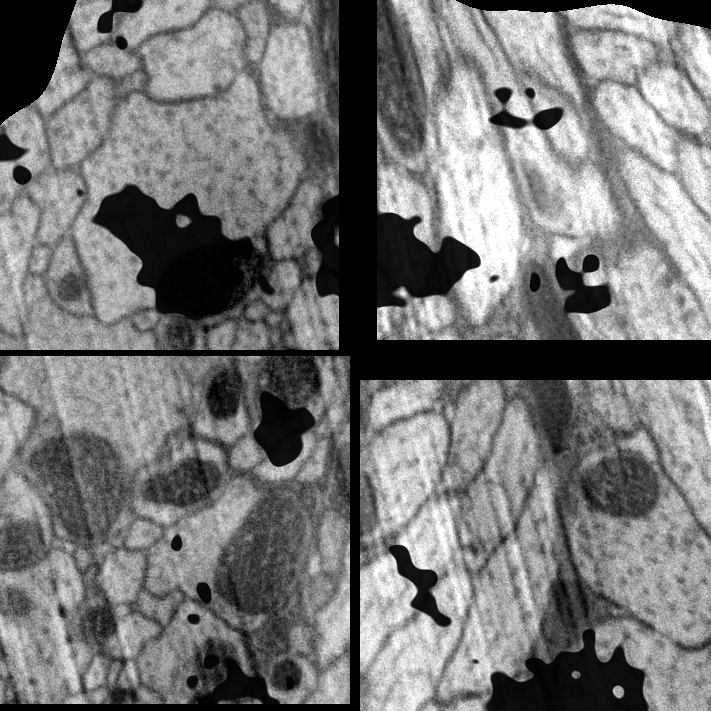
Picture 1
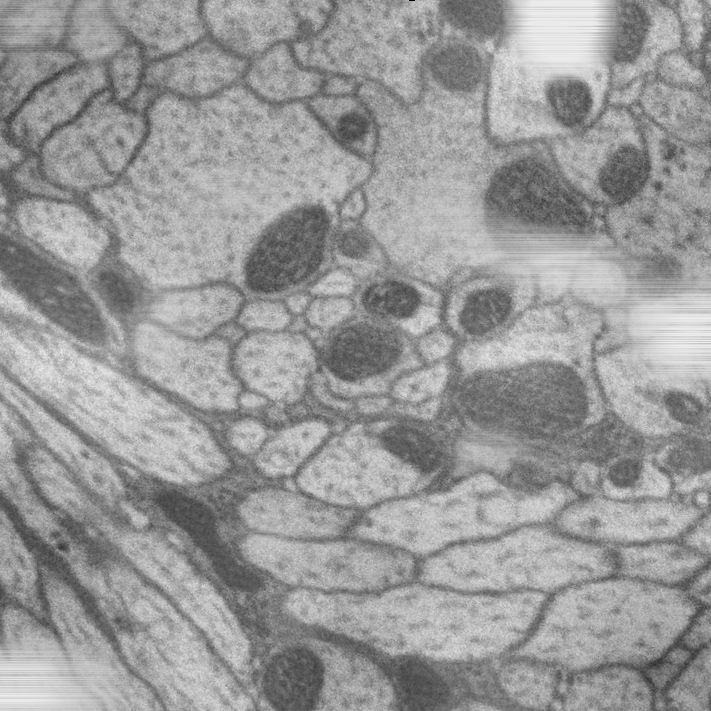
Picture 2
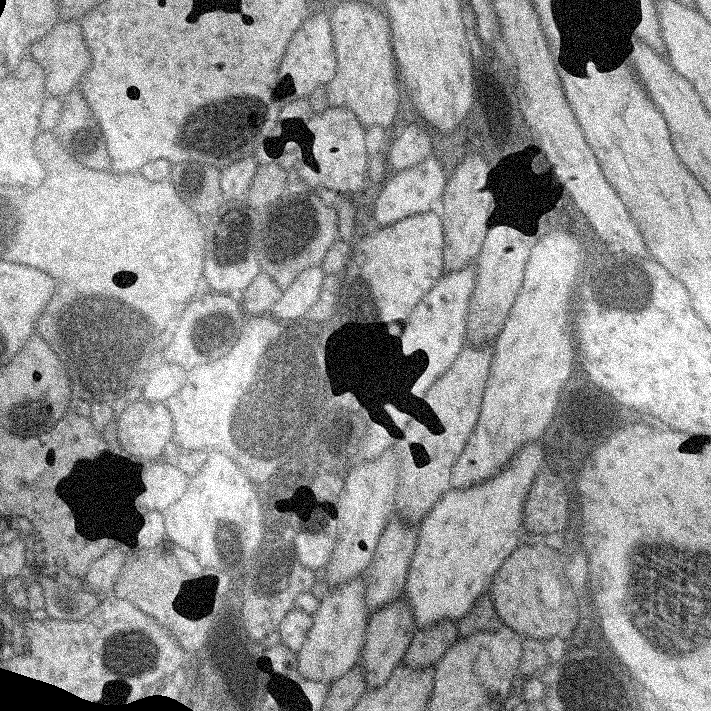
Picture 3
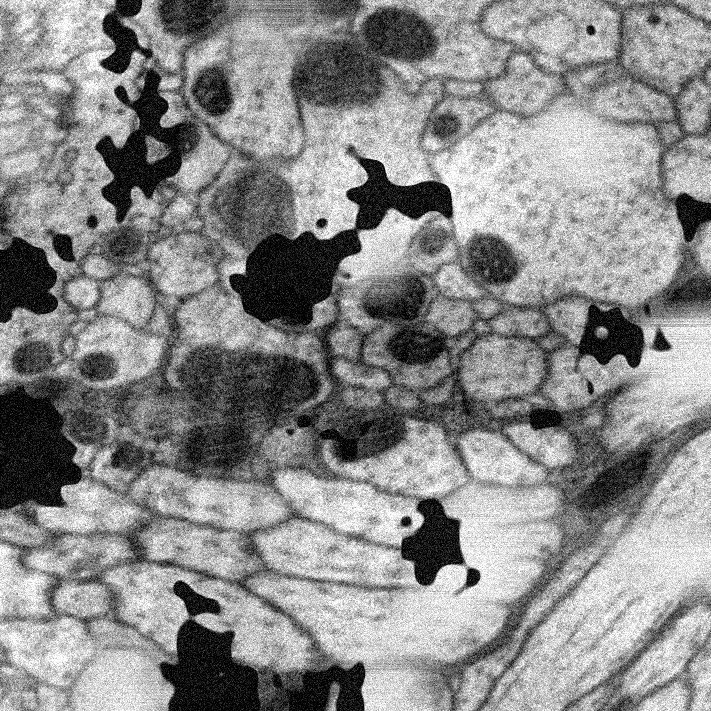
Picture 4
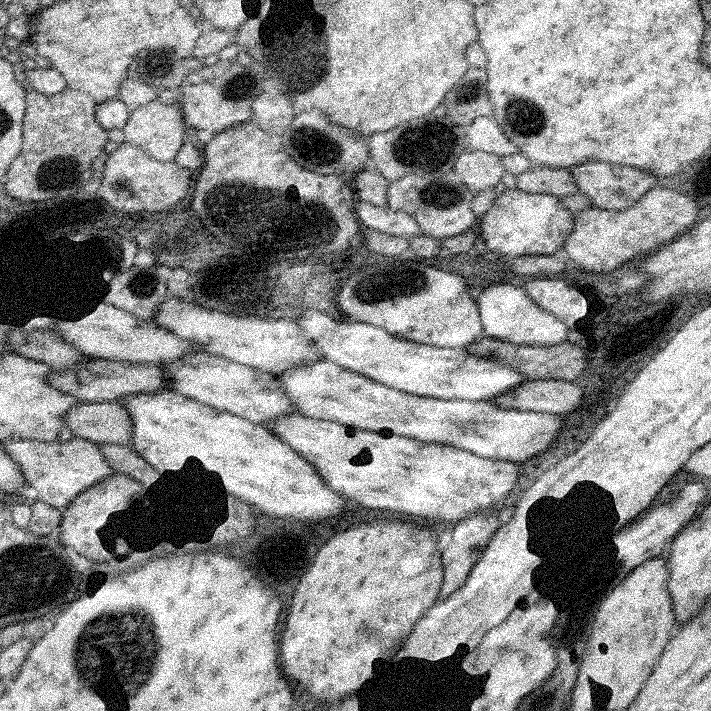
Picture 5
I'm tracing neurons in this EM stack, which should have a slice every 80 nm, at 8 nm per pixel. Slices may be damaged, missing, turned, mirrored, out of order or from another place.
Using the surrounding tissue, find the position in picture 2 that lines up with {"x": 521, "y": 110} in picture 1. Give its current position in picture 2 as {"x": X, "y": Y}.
{"x": 35, "y": 428}

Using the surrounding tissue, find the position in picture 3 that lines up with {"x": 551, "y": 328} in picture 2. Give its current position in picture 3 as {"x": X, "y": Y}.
{"x": 198, "y": 402}

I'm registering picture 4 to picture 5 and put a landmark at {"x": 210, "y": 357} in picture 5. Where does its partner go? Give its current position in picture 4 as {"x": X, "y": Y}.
{"x": 203, "y": 527}

